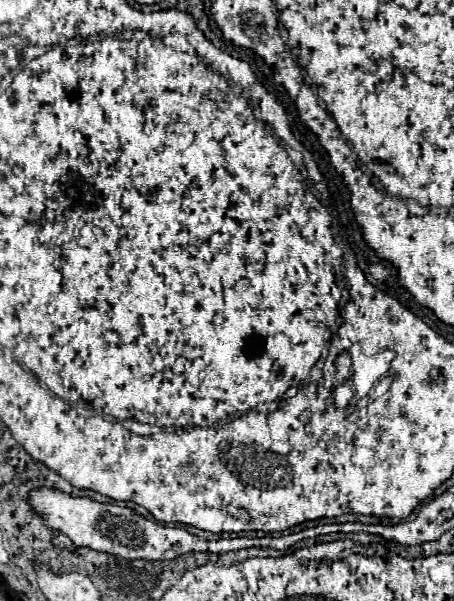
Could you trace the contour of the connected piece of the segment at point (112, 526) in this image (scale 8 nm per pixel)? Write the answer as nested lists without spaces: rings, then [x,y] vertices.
[[[42,487],[38,491],[32,491],[30,495],[32,507],[42,513],[44,521],[52,529],[60,529],[64,535],[72,539],[78,547],[90,547],[94,551],[104,551],[112,555],[120,555],[124,559],[146,559],[146,561],[168,561],[186,553],[198,553],[198,551],[210,551],[210,553],[226,553],[226,551],[238,551],[244,547],[272,547],[286,551],[294,543],[308,539],[310,529],[304,529],[300,533],[284,535],[284,537],[234,537],[234,539],[218,539],[218,541],[200,541],[198,537],[190,535],[188,531],[174,527],[174,525],[160,525],[152,523],[140,515],[134,515],[130,507],[120,507],[114,503],[98,503],[86,497],[72,497],[56,489]]]

